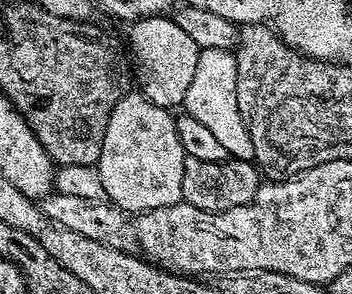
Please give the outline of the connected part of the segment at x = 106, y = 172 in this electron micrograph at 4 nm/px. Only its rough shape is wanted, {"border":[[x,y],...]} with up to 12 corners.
{"border":[[140,92],[107,120],[95,173],[136,216],[183,198],[174,115]]}

